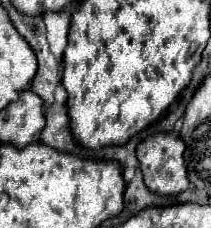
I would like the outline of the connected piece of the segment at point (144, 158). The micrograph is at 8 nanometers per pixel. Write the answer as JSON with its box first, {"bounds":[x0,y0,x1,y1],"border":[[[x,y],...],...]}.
{"bounds":[136,131,188,195],"border":[[[174,131],[156,133],[138,145],[136,155],[144,183],[152,193],[176,195],[188,189],[184,149],[184,141]]]}

